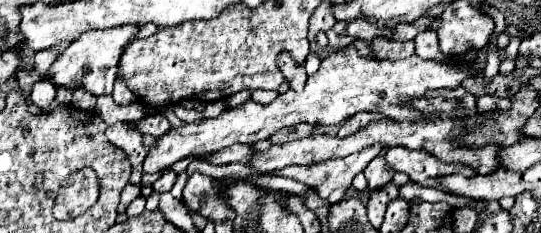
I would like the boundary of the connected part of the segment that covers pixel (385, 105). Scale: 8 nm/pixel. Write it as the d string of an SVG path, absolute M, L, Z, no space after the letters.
M347 46L343 52L331 54L321 62L319 72L309 76L305 90L297 94L295 90L287 90L285 94L279 94L271 104L259 104L255 100L249 100L237 108L227 108L217 118L199 120L193 124L183 124L179 128L171 128L165 136L157 140L157 146L149 150L143 172L159 172L169 168L173 162L193 156L193 154L213 154L227 146L233 146L237 142L255 144L259 140L271 138L277 130L297 126L301 122L309 124L321 124L321 126L337 126L345 122L345 118L357 114L357 112L381 112L387 118L393 120L427 120L425 114L417 114L417 110L409 110L409 106L397 106L397 98L401 94L409 98L423 98L427 90L441 90L441 88L459 88L461 82L469 76L475 76L475 72L485 68L487 62L487 48L485 50L469 50L461 54L471 64L443 64L433 60L423 60L419 56L411 56L405 60L371 60L361 58L355 50L355 46Z

